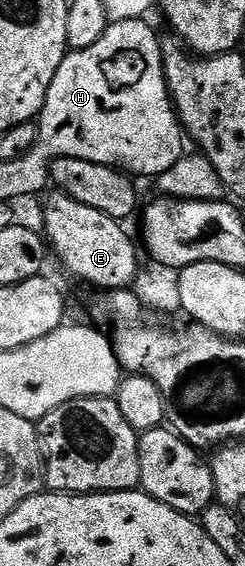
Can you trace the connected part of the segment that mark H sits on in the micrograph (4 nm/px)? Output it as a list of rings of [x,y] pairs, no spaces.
[[[145,19],[114,21],[107,31],[103,31],[103,39],[99,39],[99,43],[66,53],[59,71],[55,71],[55,79],[51,79],[39,118],[40,144],[45,144],[54,158],[87,159],[91,163],[119,169],[134,178],[153,179],[160,178],[161,174],[181,161],[186,152],[187,137],[165,82],[162,38],[157,38],[156,31],[147,22]]]

